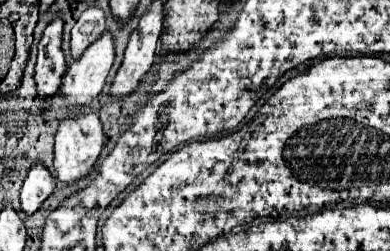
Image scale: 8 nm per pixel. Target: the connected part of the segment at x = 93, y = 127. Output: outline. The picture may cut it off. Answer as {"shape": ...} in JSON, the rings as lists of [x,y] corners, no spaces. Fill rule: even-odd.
{"shape":[[[79,113],[75,117],[67,117],[59,121],[59,129],[55,133],[55,169],[57,179],[63,183],[71,183],[87,175],[97,161],[103,147],[103,129],[97,113]]]}

